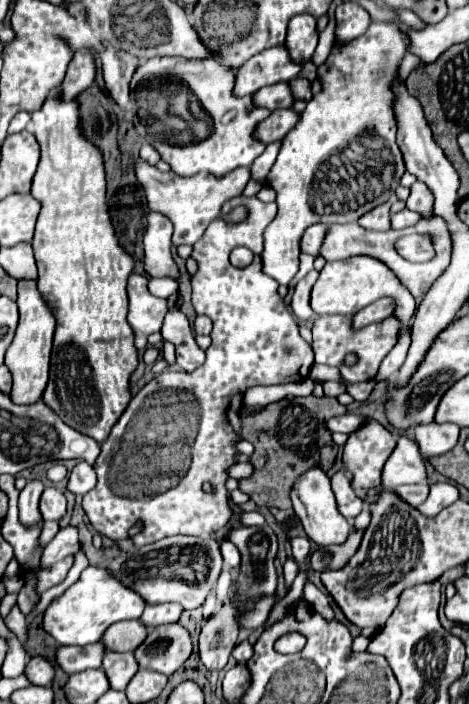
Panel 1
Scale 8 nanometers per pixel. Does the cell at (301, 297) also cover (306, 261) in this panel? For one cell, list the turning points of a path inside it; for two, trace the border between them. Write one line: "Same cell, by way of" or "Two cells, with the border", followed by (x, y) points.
Two cells, with the border (294, 287), (300, 280), (302, 280), (302, 278), (305, 278), (314, 269)

